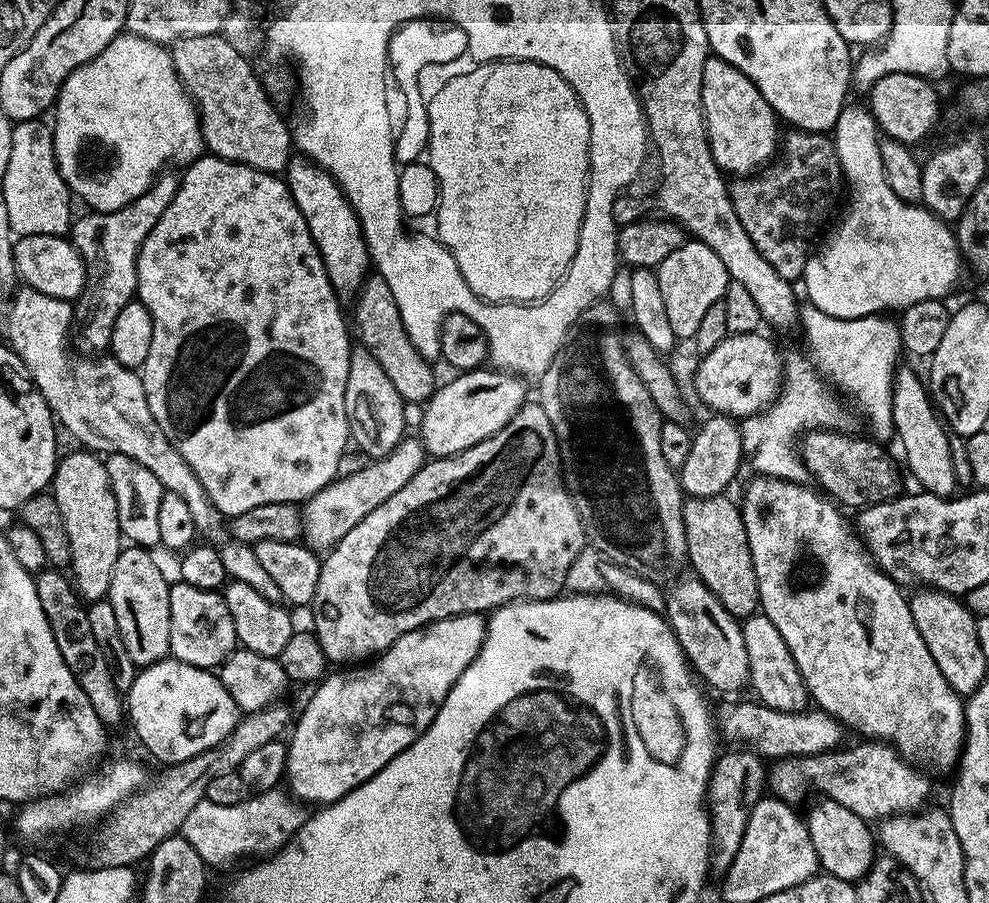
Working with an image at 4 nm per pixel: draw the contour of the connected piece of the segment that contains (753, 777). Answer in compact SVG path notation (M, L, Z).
M732 746L729 752L721 751L708 779L708 819L712 821L713 873L723 874L730 870L738 846L742 846L742 834L746 834L746 822L750 809L766 792L766 764L762 757L748 746Z

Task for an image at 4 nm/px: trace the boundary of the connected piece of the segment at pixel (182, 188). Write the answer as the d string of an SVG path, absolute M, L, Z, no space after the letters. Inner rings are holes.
M201 154L200 157L187 165L180 176L178 194L174 194L174 202L170 202L170 206L166 206L166 214L162 214L162 218L158 218L154 230L150 230L150 234L146 234L146 242L142 242L140 247L140 253L136 259L136 296L140 303L146 306L146 310L150 310L150 318L154 322L154 338L150 338L150 354L146 354L146 362L142 369L146 402L150 406L150 414L154 414L154 422L158 422L158 426L162 426L162 434L166 434L166 438L172 443L174 450L178 450L178 454L182 454L182 458L190 466L190 470L194 470L198 482L202 482L202 490L206 490L210 502L220 511L221 516L231 518L238 514L246 514L246 510L254 510L254 506L266 506L270 502L299 505L337 479L338 473L341 471L341 469L339 470L340 459L343 458L344 451L350 448L350 433L346 418L346 378L350 378L350 354L354 347L354 340L350 335L350 324L346 319L346 312L340 309L341 297L332 289L332 283L326 274L326 266L322 262L318 246L314 242L314 238L310 238L310 226L306 226L306 218L302 218L302 210L298 210L287 183L279 175L254 170L245 164L235 164L211 154Z

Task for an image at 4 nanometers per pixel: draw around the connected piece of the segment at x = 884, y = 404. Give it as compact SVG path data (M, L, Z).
M808 306L802 312L802 325L804 324L804 340L812 351L812 360L820 367L824 376L832 376L832 380L844 392L849 392L856 399L858 407L864 411L868 419L868 428L877 441L887 441L887 436L893 435L892 426L892 381L898 371L896 359L902 356L900 346L900 326L895 319L884 314L863 316L847 320L834 318L830 314L822 314L822 310Z

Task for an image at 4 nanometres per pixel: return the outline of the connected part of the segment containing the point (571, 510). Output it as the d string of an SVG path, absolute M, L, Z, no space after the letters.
M528 402L518 410L518 414L514 414L514 418L510 418L510 422L506 422L506 426L502 426L502 430L498 430L498 434L453 456L429 459L420 467L418 474L414 474L414 478L410 478L410 482L406 482L406 486L398 490L398 494L390 494L390 498L386 498L386 502L382 502L378 510L370 510L370 514L366 514L366 518L362 518L362 522L358 522L354 530L347 532L333 548L327 549L326 555L320 561L318 590L314 590L310 605L311 631L329 662L336 666L356 666L385 652L395 640L402 638L402 634L415 628L423 628L425 624L433 624L435 620L467 612L488 614L514 600L556 599L565 591L566 574L574 563L574 558L578 558L585 546L584 523L580 521L578 510L564 482L560 445L556 443L550 418L546 418L546 410L542 410L539 402Z

